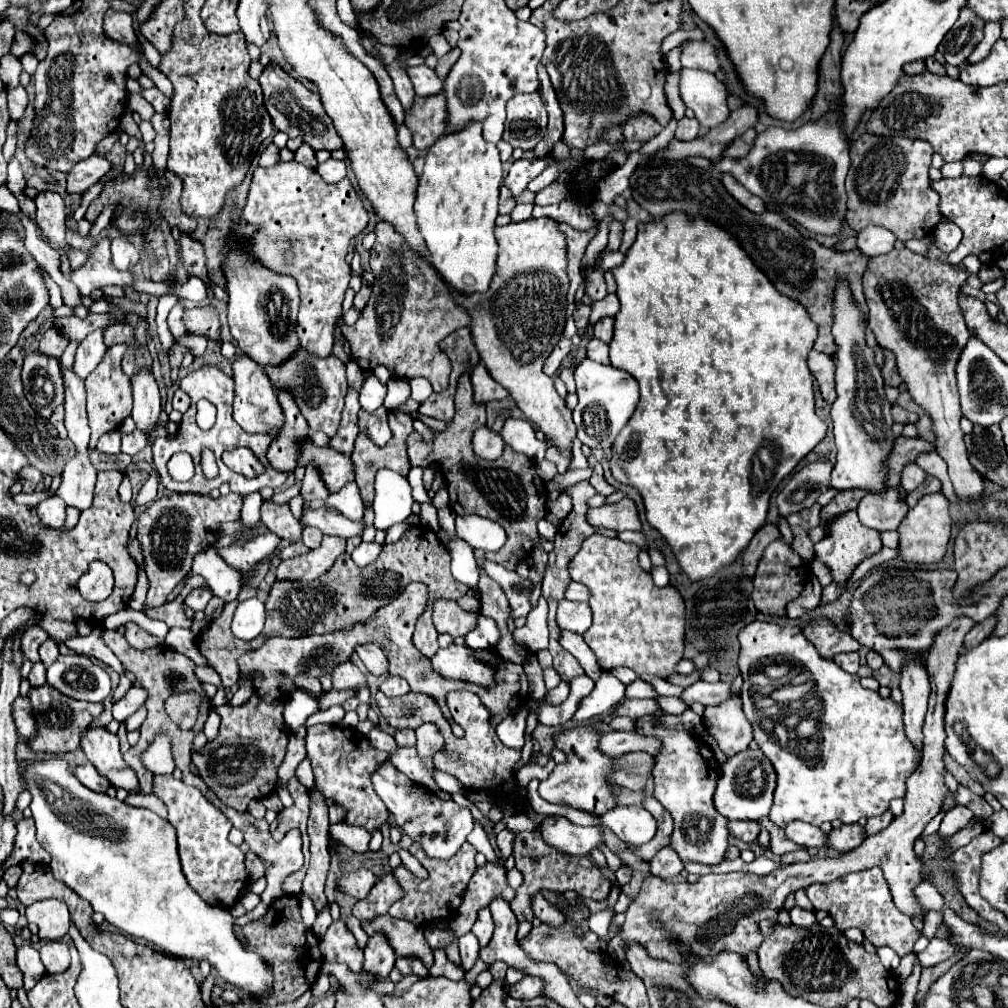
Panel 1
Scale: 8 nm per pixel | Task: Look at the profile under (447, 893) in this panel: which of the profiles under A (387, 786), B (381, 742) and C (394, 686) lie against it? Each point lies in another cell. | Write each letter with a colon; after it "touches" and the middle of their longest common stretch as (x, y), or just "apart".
A: touches (438, 858)
B: apart
C: apart

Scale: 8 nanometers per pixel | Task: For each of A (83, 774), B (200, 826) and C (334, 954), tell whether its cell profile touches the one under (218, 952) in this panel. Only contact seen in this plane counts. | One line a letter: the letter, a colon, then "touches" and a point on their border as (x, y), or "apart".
A: touches (84, 784)
B: touches (184, 873)
C: apart

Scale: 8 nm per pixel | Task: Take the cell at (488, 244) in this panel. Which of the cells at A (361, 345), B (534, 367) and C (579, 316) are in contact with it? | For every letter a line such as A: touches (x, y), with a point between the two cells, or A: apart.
A: touches (437, 273)
B: touches (495, 269)
C: apart

